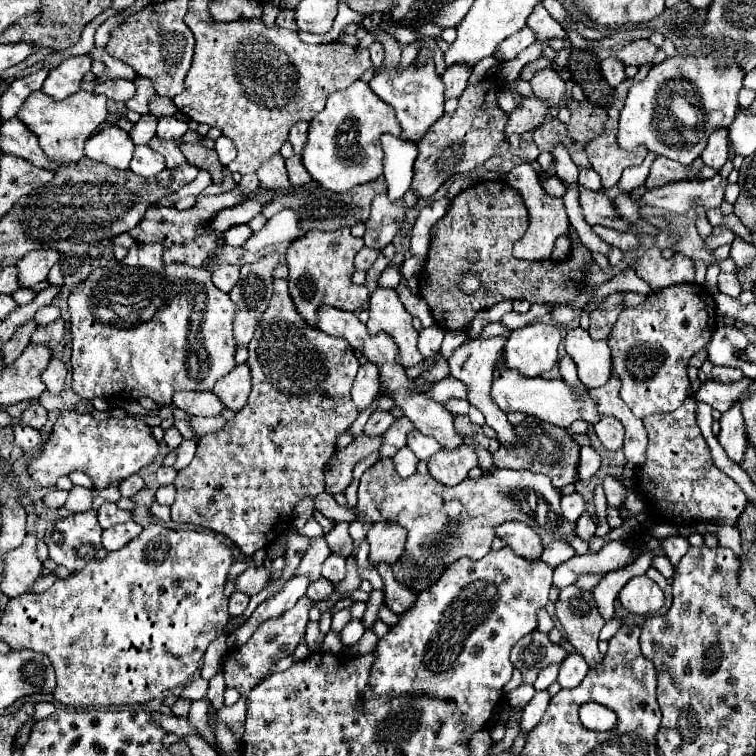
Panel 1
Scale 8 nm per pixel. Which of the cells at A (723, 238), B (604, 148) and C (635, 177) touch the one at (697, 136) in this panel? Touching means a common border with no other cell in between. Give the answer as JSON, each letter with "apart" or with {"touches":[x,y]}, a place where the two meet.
{"A":"apart","B":{"touches":[618,124]},"C":{"touches":[653,151]}}

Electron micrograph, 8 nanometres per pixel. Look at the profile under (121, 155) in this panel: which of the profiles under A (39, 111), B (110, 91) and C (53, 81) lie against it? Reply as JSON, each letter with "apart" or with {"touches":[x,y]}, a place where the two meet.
{"A":{"touches":[86,141]},"B":"apart","C":"apart"}

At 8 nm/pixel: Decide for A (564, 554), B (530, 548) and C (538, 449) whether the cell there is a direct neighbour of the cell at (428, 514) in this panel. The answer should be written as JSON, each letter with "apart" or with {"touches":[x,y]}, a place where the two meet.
{"A":{"touches":[557,541]},"B":{"touches":[524,524]},"C":{"touches":[532,472]}}

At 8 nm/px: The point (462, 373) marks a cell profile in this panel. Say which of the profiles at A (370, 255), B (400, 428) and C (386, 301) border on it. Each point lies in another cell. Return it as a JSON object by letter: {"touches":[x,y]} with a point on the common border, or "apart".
{"A":"apart","B":"apart","C":"apart"}

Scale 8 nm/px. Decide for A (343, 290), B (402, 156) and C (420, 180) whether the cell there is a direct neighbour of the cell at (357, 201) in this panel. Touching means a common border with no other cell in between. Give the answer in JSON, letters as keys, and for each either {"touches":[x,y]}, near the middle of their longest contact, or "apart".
{"A":{"touches":[331,230]},"B":{"touches":[386,184]},"C":"apart"}

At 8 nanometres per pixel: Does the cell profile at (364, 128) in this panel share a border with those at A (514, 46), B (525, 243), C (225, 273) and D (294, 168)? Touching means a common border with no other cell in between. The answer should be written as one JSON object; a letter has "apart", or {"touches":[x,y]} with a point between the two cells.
{"A":"apart","B":"apart","C":"apart","D":{"touches":[306,168]}}

